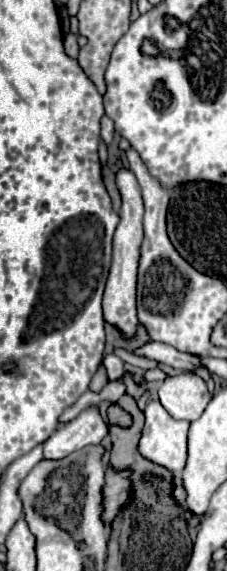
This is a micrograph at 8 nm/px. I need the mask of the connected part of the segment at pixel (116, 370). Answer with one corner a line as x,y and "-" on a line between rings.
113,358
113,360
105,360
105,370
107,370
107,376
109,380
119,380
123,376
123,362
119,358

